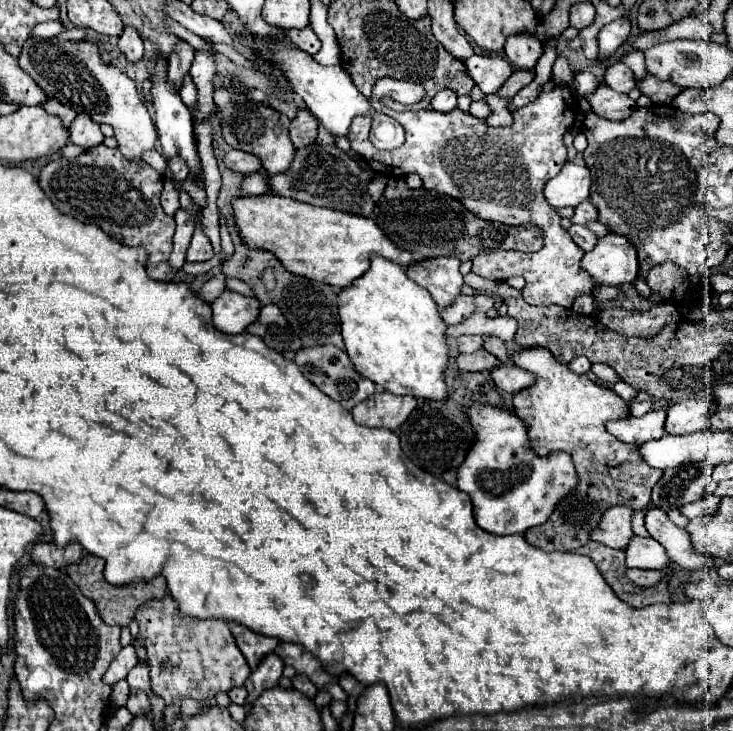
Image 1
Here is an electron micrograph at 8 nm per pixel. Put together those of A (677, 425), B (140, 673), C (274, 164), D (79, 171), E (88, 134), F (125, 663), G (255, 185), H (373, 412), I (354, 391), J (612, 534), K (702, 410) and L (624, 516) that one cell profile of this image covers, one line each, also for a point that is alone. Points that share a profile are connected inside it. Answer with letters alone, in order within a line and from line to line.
A K
B
C
D
E
F
G
H
I
J L

